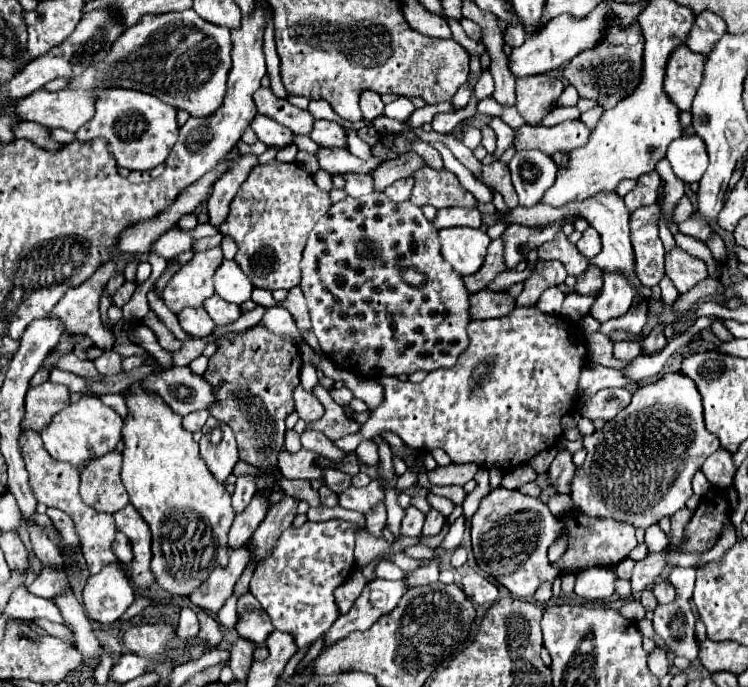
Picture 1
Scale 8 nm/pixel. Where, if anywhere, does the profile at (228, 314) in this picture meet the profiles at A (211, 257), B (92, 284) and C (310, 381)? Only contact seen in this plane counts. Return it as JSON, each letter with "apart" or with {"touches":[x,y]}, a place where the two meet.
{"A":{"touches":[208,298]},"B":"apart","C":"apart"}

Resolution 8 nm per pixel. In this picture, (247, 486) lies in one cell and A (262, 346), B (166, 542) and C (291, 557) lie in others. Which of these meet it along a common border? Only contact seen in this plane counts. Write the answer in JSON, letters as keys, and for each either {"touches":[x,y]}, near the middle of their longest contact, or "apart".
{"A":{"touches":[254,485]},"B":{"touches":[231,505]},"C":"apart"}

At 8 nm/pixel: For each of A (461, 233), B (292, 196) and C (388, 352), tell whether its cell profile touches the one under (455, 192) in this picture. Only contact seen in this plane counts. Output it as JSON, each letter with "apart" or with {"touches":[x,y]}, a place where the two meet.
{"A":"apart","B":"apart","C":{"touches":[414,204]}}

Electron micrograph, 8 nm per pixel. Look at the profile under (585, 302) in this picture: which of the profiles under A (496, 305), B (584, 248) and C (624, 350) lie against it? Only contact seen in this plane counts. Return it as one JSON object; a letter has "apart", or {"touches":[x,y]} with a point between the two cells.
{"A":"apart","B":"apart","C":"apart"}

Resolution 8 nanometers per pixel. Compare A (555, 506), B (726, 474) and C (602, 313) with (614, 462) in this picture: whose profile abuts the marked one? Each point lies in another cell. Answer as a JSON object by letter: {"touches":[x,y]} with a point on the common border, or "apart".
{"A":{"touches":[572,502]},"B":{"touches":[709,456]},"C":"apart"}

